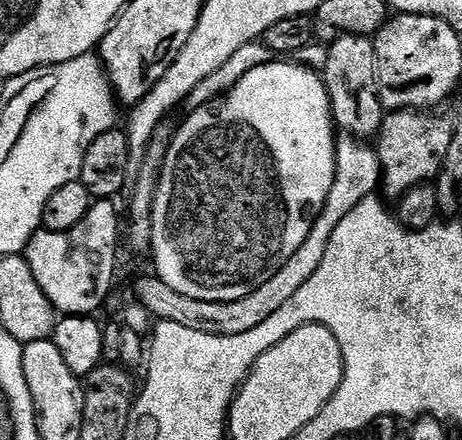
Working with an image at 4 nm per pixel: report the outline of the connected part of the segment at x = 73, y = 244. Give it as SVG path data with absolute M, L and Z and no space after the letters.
M99 199L68 233L50 233L40 228L31 236L25 256L41 291L63 315L95 315L103 300L111 293L115 281L115 260L121 249L121 213L115 210L116 202Z

